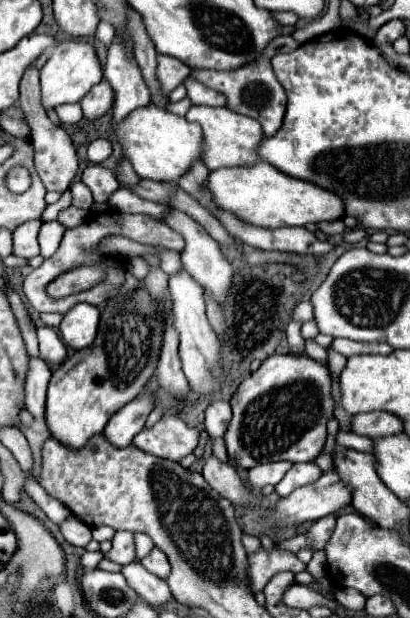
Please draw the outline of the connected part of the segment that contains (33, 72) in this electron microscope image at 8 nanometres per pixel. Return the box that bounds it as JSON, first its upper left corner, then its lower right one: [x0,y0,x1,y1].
[19,65,77,193]

